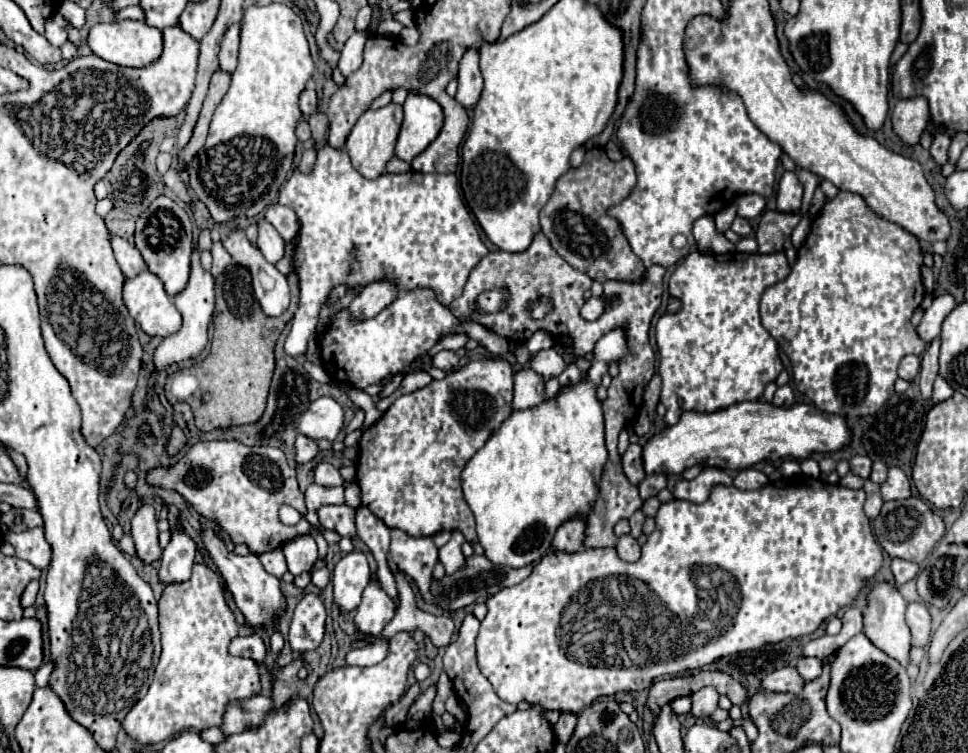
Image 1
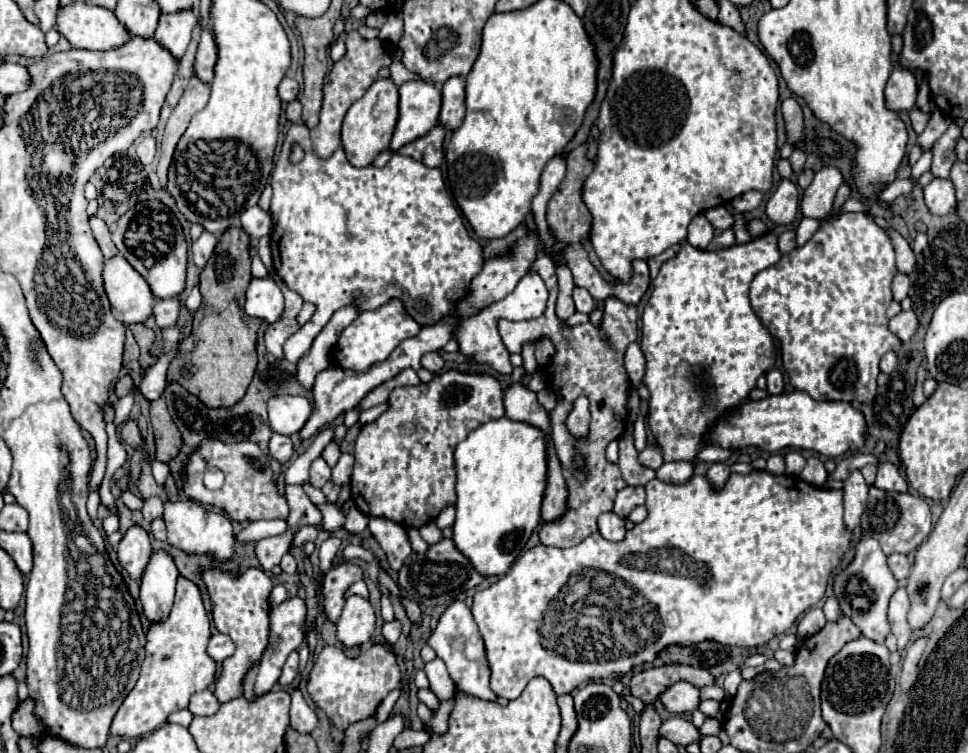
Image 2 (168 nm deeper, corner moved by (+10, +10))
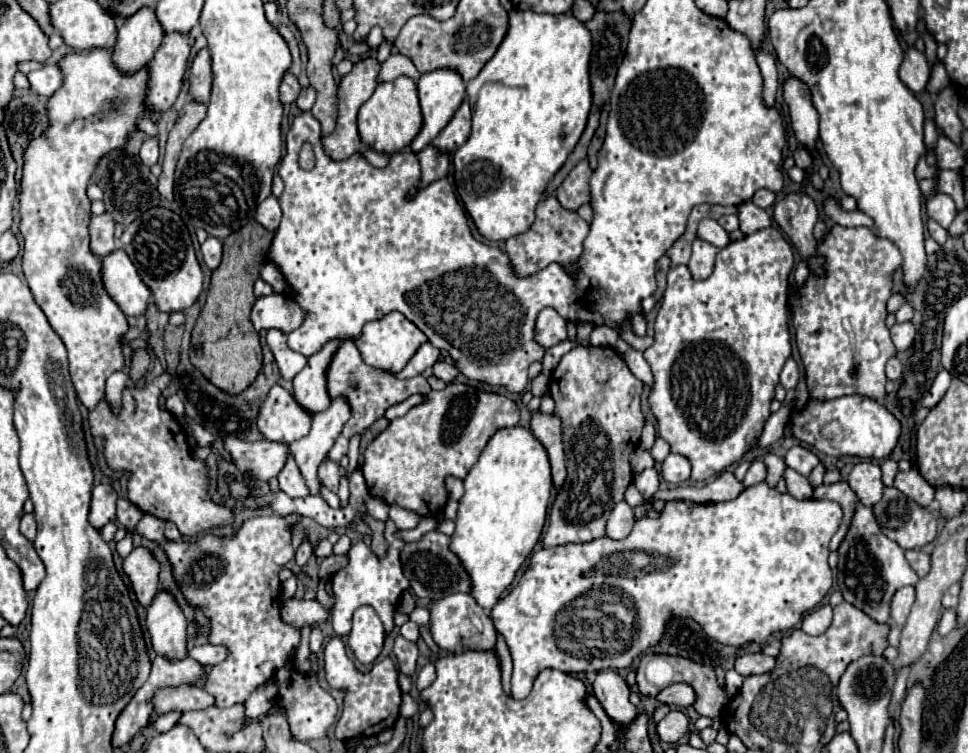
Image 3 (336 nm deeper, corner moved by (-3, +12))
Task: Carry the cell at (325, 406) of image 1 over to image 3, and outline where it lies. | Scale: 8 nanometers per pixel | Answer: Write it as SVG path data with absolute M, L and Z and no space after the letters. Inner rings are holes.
M274 385L272 391L268 393L268 399L264 401L264 407L260 407L258 415L260 433L270 441L292 443L308 435L310 425L312 413L304 409L294 399L292 393L288 393L280 385Z

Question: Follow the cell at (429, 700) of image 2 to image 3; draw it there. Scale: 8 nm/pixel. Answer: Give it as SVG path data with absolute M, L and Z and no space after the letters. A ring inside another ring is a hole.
M409 693L402 695L402 702L400 706L399 715L404 718L410 718L418 712L419 703L411 697Z

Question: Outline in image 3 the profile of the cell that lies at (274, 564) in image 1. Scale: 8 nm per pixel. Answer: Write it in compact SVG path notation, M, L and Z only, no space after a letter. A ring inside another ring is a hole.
M290 457L286 467L280 471L278 475L278 483L280 483L280 489L288 495L288 497L306 497L310 491L304 483L304 477L300 473L300 469L296 467L296 461Z

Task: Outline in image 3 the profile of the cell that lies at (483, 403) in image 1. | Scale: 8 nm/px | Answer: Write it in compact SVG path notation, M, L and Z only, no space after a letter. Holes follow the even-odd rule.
M448 383L442 391L430 391L424 395L424 401L420 405L412 407L404 417L390 421L390 425L366 447L362 473L368 491L372 497L380 497L388 505L400 505L404 509L410 509L420 517L438 517L448 503L446 477L464 479L480 457L484 443L494 435L494 431L500 427L518 425L518 421L518 405L506 395L488 393L466 383Z

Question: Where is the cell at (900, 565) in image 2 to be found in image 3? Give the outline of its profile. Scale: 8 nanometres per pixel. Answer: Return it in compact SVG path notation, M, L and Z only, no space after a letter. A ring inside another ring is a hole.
M910 549L906 551L906 559L910 563L910 567L916 571L918 577L924 577L930 571L930 555L922 553L920 549Z

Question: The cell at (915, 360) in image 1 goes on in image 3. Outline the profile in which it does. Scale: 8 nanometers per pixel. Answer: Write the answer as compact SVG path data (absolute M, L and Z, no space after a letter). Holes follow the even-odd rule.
M892 357L892 359L888 359L888 363L886 363L886 377L888 379L898 379L902 375L902 363L900 363L900 359L898 357Z

